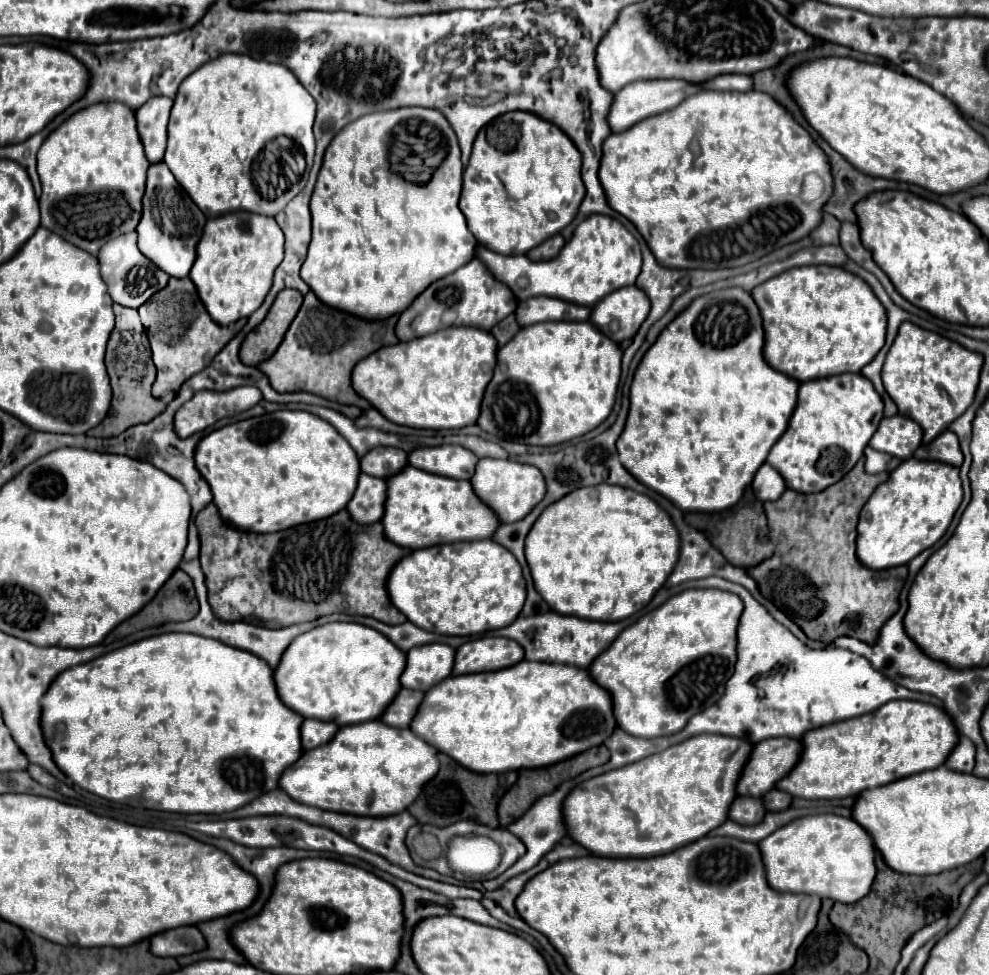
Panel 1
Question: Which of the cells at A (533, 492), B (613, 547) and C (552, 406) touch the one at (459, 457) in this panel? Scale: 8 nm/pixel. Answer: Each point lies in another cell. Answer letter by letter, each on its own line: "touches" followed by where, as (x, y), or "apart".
A: touches (474, 468)
B: apart
C: apart

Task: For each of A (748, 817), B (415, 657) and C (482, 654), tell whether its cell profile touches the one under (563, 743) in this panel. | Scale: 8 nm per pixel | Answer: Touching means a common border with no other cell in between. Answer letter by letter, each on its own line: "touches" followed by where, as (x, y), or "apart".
A: apart
B: touches (438, 683)
C: touches (488, 671)

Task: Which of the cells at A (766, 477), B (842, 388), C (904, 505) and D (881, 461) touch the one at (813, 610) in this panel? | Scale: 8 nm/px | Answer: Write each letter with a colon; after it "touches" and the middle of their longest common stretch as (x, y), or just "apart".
A: touches (777, 499)
B: touches (824, 488)
C: touches (856, 536)
D: touches (870, 473)

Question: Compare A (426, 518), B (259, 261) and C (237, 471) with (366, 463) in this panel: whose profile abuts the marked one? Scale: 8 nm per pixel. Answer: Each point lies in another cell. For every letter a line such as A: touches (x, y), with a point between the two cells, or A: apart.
A: touches (397, 471)
B: apart
C: touches (359, 464)

